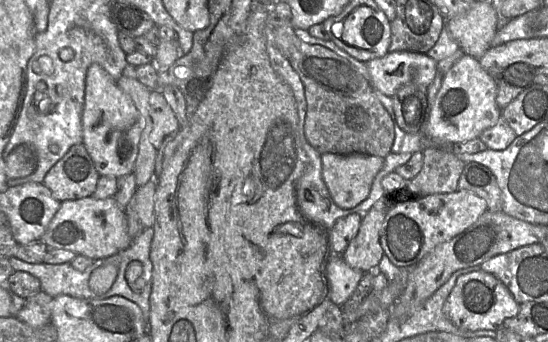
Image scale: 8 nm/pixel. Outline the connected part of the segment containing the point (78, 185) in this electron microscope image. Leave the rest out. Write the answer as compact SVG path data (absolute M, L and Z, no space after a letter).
M83 143L72 146L47 172L43 184L58 201L92 196L100 175Z

